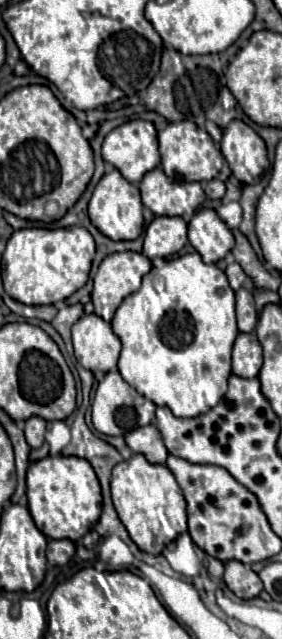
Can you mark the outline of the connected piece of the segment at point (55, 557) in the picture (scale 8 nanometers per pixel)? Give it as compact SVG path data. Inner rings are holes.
M49 540L47 542L47 560L49 564L67 564L75 554L75 542L71 540Z

